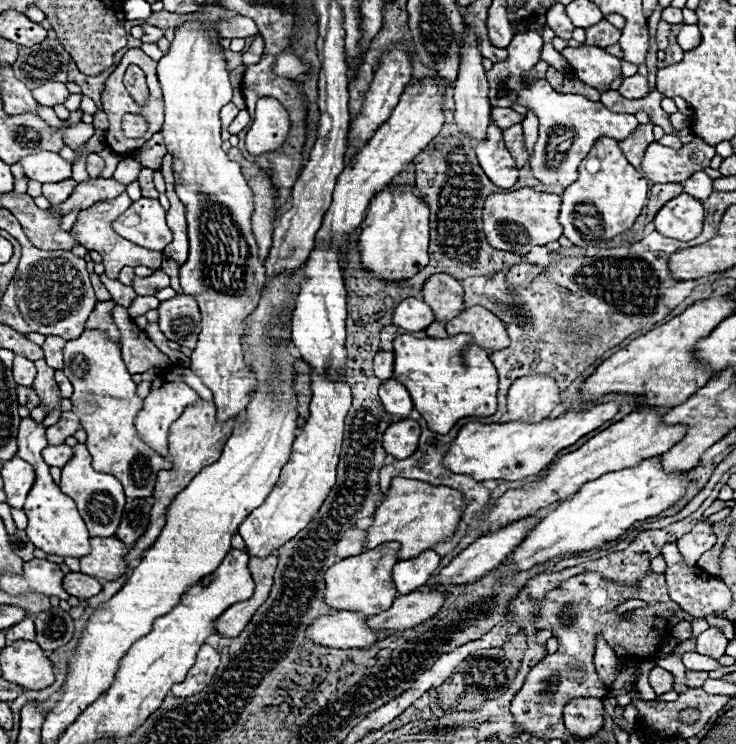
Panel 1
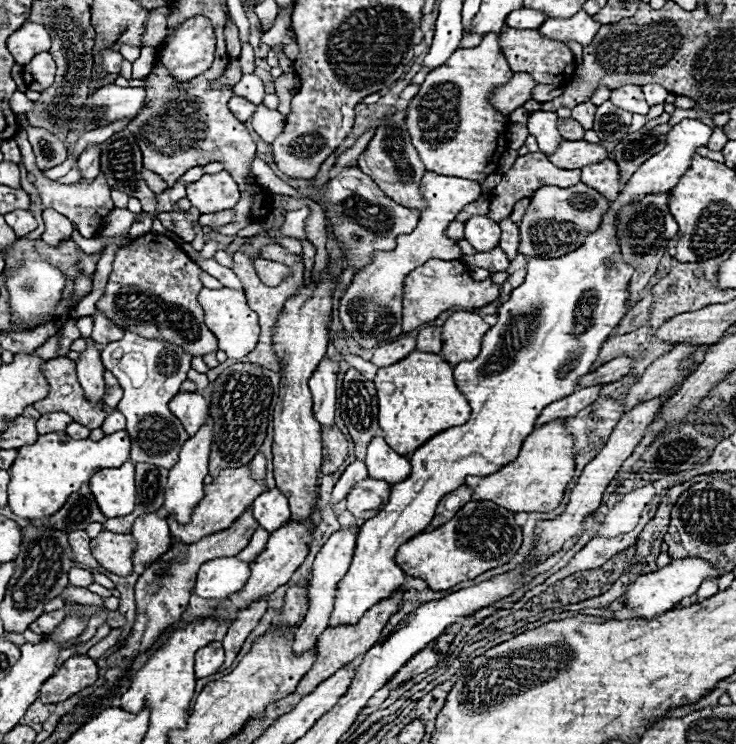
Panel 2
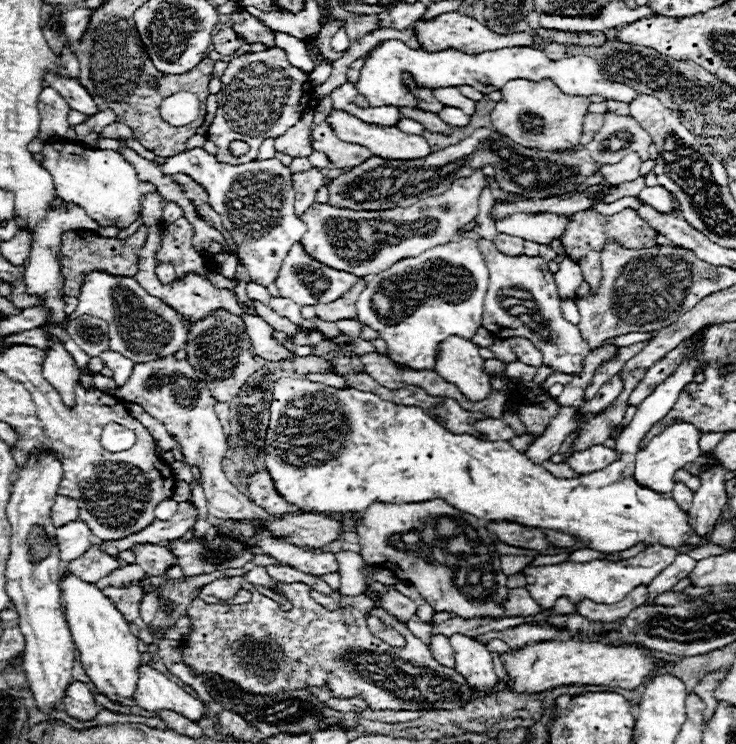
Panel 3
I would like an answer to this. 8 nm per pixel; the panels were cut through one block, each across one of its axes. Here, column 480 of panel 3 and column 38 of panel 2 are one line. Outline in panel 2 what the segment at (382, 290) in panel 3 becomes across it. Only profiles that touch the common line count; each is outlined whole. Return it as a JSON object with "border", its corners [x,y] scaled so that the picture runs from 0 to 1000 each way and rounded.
{"border":[[[22,323],[16,333],[11,336],[8,349],[8,387],[14,392],[14,414],[16,414],[16,430],[22,435],[38,435],[43,430],[54,433],[63,427],[63,422],[73,419],[84,401],[84,390],[90,382],[90,374],[84,366],[73,358],[68,358],[63,349],[52,344],[46,336],[43,323]]]}

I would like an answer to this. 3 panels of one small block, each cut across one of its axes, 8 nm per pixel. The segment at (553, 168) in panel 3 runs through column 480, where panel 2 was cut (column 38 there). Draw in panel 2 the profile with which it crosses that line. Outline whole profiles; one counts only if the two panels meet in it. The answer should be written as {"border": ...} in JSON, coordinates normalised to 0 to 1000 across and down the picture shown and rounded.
{"border":[[[27,153],[24,161],[27,161],[27,172],[35,175],[35,180],[38,180],[38,188],[41,188],[41,194],[46,199],[46,210],[49,210],[49,223],[54,228],[82,223],[90,215],[90,196],[73,180],[68,180],[60,172],[41,169],[33,153]]]}

